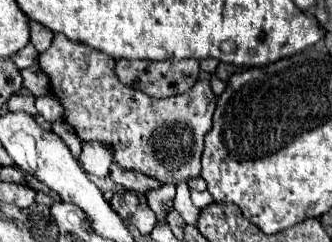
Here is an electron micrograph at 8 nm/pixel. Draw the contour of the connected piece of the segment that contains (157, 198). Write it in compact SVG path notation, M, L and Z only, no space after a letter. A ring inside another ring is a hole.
M162 185L160 189L156 189L156 191L148 191L146 195L148 195L148 203L150 203L150 207L156 211L158 217L162 217L164 207L170 205L172 197L176 195L176 187L166 187L166 185Z

